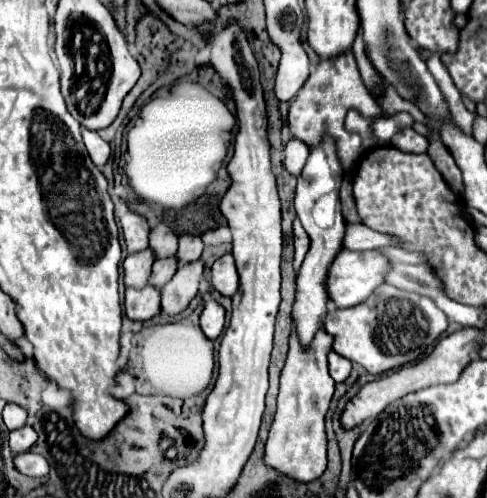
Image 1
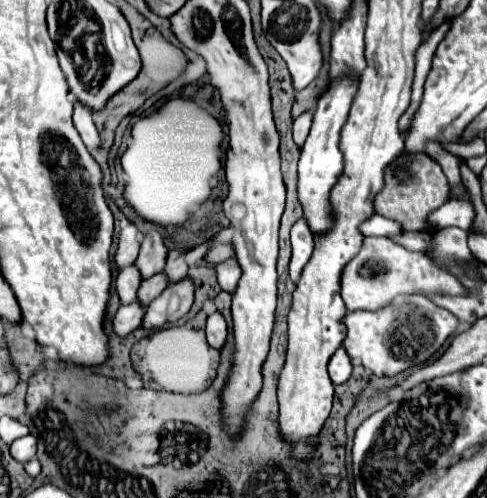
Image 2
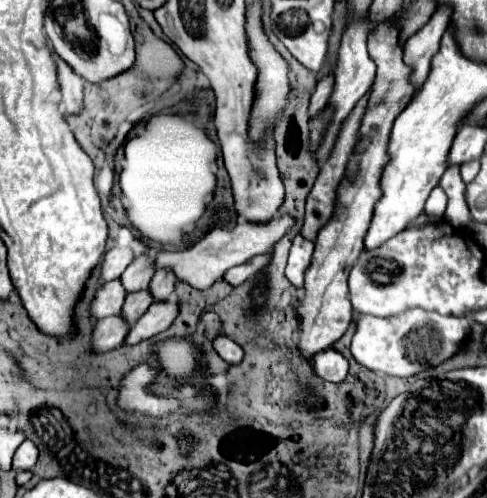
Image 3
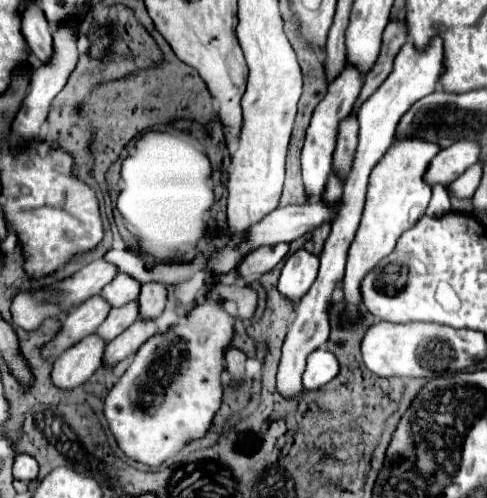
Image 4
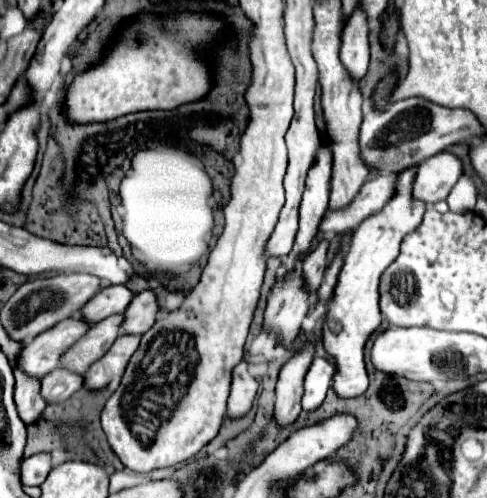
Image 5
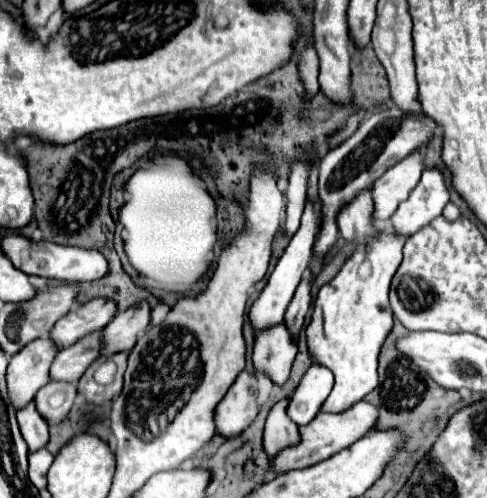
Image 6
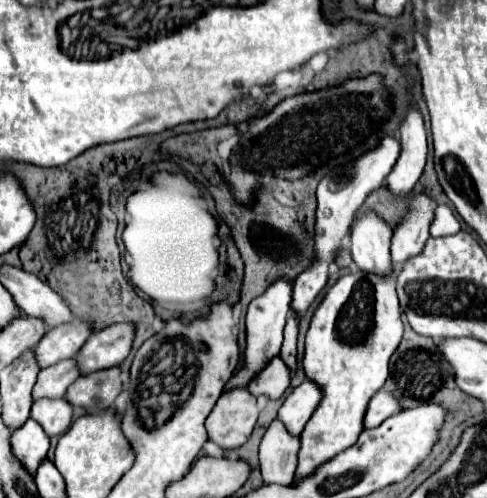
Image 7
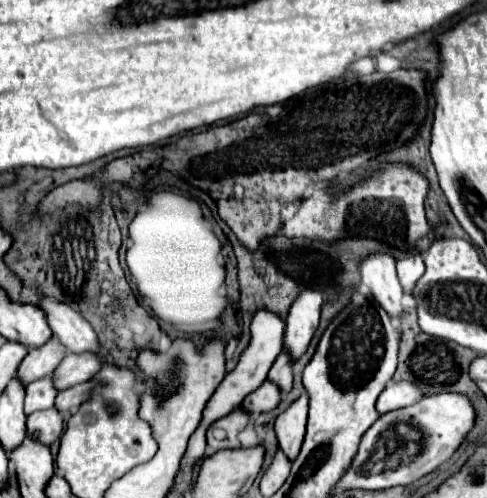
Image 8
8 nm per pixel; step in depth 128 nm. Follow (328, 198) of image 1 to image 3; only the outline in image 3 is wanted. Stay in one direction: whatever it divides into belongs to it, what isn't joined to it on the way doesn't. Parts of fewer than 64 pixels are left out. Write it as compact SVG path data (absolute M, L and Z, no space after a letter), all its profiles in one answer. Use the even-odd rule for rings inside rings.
M366 14L364 20L356 20L356 22L350 22L348 28L344 30L342 34L342 44L340 44L340 54L338 54L338 66L334 70L334 90L328 98L328 108L332 108L332 116L330 116L330 122L322 134L322 140L318 142L316 150L314 150L314 156L312 160L316 164L328 160L328 156L332 154L332 148L336 144L336 138L340 134L340 126L342 126L342 120L348 118L348 114L352 112L352 108L358 104L358 100L370 90L372 82L374 82L374 76L376 76L376 66L372 64L370 56L368 56L368 48L366 48L366 40L368 40L368 34L370 34L370 14Z

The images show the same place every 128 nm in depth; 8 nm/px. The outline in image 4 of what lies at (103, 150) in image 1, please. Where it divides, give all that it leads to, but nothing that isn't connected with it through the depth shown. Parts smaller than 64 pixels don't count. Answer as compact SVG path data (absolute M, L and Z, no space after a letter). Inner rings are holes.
M38 4L30 6L24 12L24 22L22 22L22 34L34 54L34 60L38 64L46 64L54 56L54 46L52 46L52 28L48 20L44 18L42 10Z

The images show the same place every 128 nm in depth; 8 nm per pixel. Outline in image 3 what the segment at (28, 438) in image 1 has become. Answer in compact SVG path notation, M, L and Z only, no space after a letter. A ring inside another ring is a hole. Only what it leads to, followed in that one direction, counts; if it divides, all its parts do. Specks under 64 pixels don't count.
M24 440L12 460L14 470L30 470L38 460L38 448L32 444L32 440Z

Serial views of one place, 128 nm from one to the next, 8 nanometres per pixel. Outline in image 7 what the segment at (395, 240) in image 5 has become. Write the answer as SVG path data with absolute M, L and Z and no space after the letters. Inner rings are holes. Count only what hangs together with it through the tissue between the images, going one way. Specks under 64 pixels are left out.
M392 268L392 276L376 276L366 272L356 272L348 276L340 276L334 286L330 286L314 310L306 332L306 354L304 354L304 370L306 376L320 386L324 386L324 400L308 420L304 432L300 434L302 448L298 454L298 470L296 478L304 478L316 470L326 460L332 460L338 452L356 444L362 428L362 418L370 398L384 386L390 370L388 362L394 354L396 346L402 340L402 320L400 306L396 296L396 268Z

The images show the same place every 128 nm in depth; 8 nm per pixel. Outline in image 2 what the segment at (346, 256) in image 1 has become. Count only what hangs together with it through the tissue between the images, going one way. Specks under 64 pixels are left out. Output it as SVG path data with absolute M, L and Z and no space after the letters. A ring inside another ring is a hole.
M372 236L364 238L362 250L344 266L340 286L348 312L384 308L394 300L394 296L400 294L434 292L434 294L460 296L466 292L450 272L436 266L424 252L410 252L388 238L372 238Z

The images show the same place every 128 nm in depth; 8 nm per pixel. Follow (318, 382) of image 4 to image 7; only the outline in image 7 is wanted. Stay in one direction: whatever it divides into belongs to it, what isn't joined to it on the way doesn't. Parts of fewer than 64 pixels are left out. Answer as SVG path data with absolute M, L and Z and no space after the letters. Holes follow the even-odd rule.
M306 378L284 400L284 404L278 412L278 418L288 428L288 432L292 432L294 436L300 436L300 432L304 430L306 422L310 420L312 412L318 408L320 400L322 400L322 386Z

